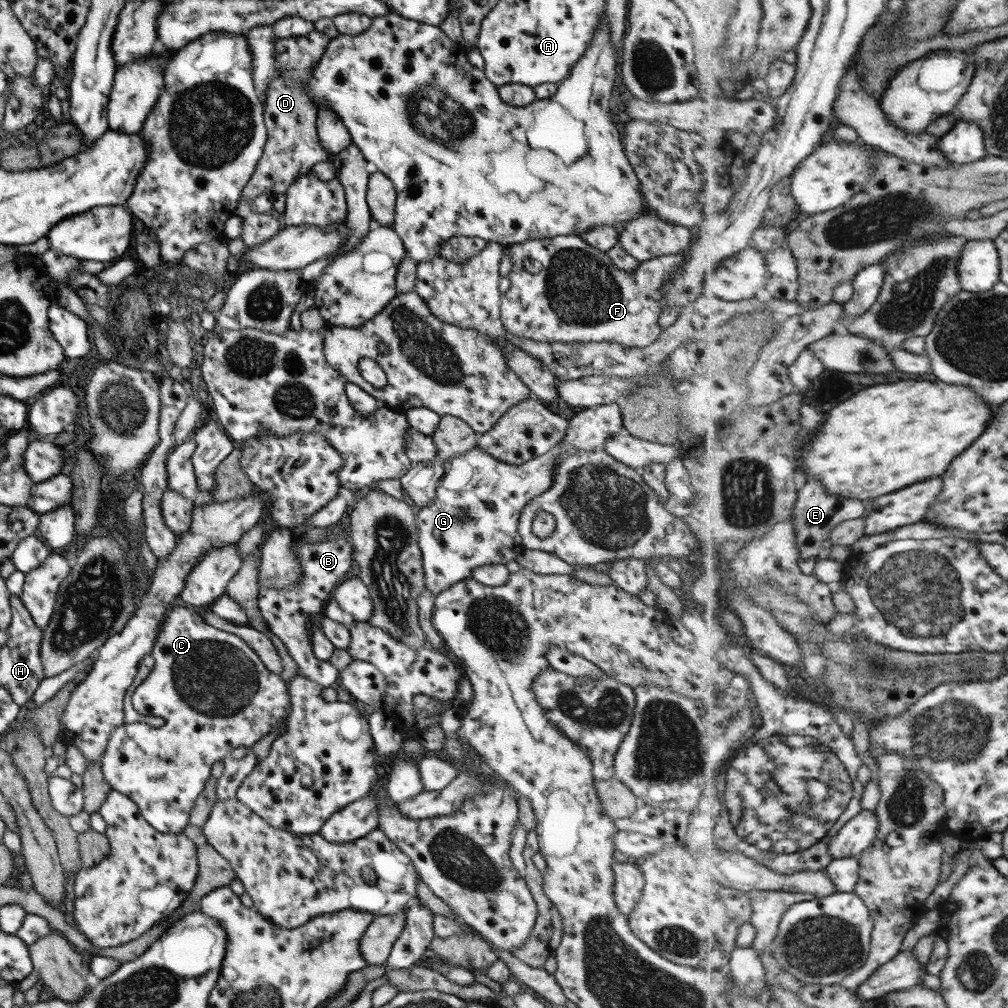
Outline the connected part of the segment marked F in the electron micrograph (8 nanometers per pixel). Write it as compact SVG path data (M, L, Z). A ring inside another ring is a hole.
M579 235L526 240L506 246L506 250L511 261L509 289L500 296L499 317L503 329L509 334L538 343L601 341L615 342L623 348L641 348L651 344L661 333L657 319L665 307L662 284L670 283L688 248L677 254L639 262L631 271L617 268L606 253L589 246Z

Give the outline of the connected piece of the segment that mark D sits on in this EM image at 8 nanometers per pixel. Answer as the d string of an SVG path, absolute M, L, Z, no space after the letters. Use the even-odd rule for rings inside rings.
M312 30L305 36L291 36L274 42L276 76L268 82L262 100L262 119L267 138L253 174L240 192L242 198L252 201L259 194L268 194L273 199L276 193L284 194L289 184L308 173L314 164L333 157L319 142L316 106L310 101L307 90L302 87L310 79L311 68L321 58L329 41L330 38L322 32Z

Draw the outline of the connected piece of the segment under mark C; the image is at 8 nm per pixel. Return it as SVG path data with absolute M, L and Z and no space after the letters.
M172 603L170 608L166 610L166 615L162 620L159 630L157 630L157 638L153 643L151 655L154 658L153 668L148 672L145 680L141 680L141 684L133 690L131 695L131 704L135 711L140 715L151 715L161 717L164 723L158 727L152 727L145 723L123 723L120 727L111 731L106 742L104 753L100 758L100 770L102 778L107 782L111 791L120 792L122 796L129 798L133 804L137 806L140 816L151 825L157 832L164 834L182 833L188 824L188 817L191 808L198 795L200 795L205 782L210 778L211 772L214 770L213 764L221 762L225 755L231 750L239 747L252 747L257 740L261 740L265 734L269 734L280 726L280 722L288 716L290 710L290 698L288 697L288 688L279 677L278 674L272 673L265 668L261 659L243 642L238 636L229 634L224 630L213 628L210 624L206 624L201 615L196 610L184 606L182 603Z

